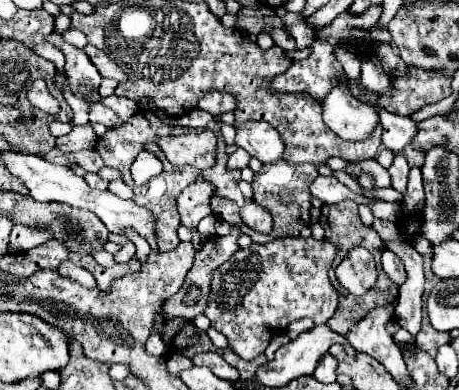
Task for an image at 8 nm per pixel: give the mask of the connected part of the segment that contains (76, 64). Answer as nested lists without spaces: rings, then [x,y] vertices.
[[[51,32],[45,40],[63,52],[63,56],[67,60],[67,74],[71,80],[71,92],[77,98],[83,98],[89,102],[99,102],[101,100],[101,96],[99,96],[101,76],[95,70],[95,66],[91,66],[87,54],[83,50],[75,48],[73,44],[67,44],[59,32]]]

